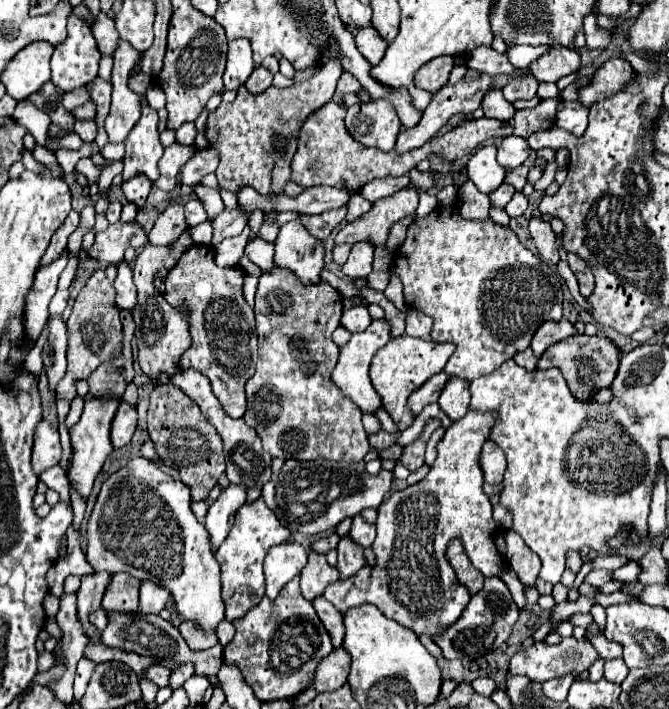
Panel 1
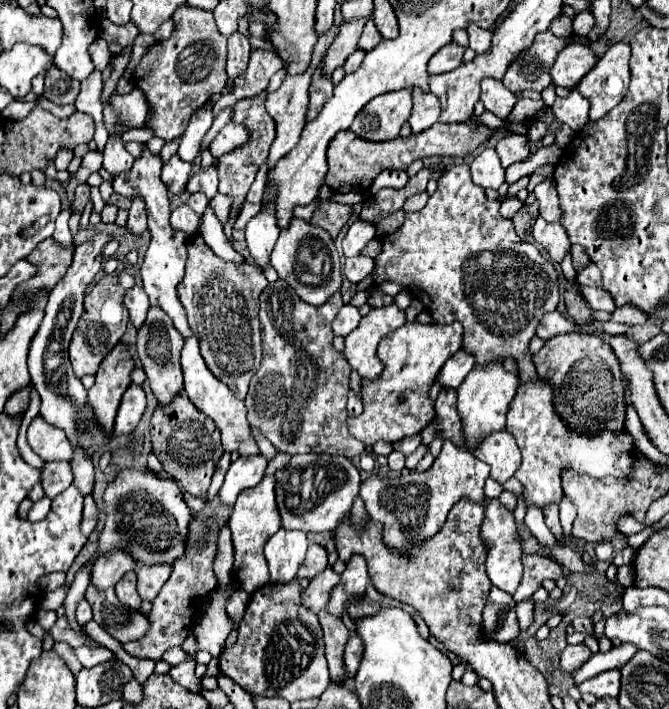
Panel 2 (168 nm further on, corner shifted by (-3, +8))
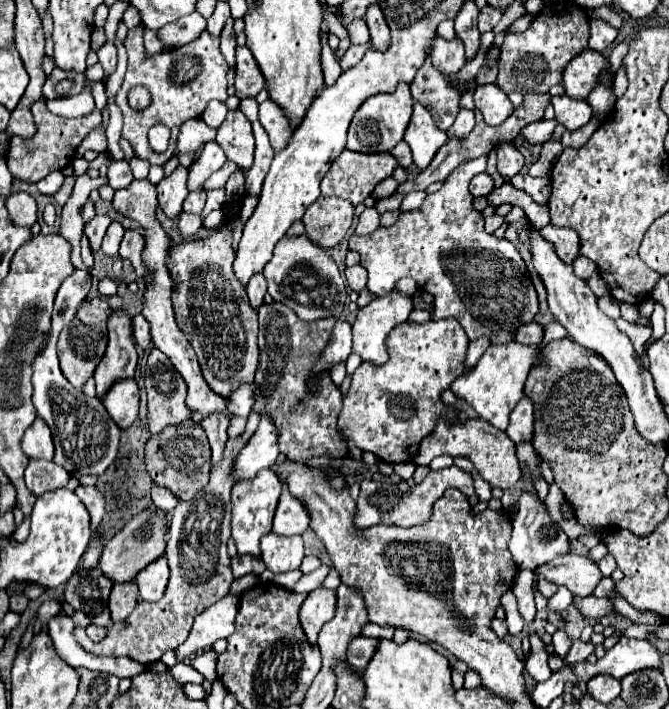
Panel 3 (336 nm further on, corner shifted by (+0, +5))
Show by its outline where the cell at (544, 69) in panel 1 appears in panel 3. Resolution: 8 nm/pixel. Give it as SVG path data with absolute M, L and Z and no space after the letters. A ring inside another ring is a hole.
M586 49L582 55L576 55L562 73L562 85L566 89L566 95L572 99L586 99L604 67L606 57L598 51Z

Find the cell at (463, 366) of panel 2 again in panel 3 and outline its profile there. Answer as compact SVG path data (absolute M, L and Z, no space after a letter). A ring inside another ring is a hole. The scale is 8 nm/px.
M480 337L480 339L476 339L476 341L470 341L464 367L466 367L466 369L472 369L472 367L480 361L480 357L482 357L482 353L488 349L488 345L490 345L490 339L486 339L486 337Z

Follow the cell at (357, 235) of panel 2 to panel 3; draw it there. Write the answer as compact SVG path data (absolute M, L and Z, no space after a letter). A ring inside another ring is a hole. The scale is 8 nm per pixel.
M364 209L364 213L358 217L358 225L356 225L354 233L356 235L370 235L378 227L380 227L378 213L374 209Z

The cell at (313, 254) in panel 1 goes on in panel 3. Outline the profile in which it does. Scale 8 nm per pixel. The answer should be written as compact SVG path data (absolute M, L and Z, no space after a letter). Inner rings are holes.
M308 235L284 237L282 241L278 241L278 245L274 247L274 257L264 267L264 275L268 281L268 293L272 295L272 299L286 303L304 321L340 317L348 299L346 285L344 285L344 279L340 277L336 261L322 247L312 243ZM296 291L314 293L314 305L308 305L308 307L300 305L294 299Z

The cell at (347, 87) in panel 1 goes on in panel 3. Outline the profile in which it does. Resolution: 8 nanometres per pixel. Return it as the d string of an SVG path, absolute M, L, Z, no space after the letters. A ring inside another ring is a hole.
M350 45L350 49L346 51L346 55L342 57L342 61L340 61L340 67L346 71L346 69L350 69L350 67L354 67L362 57L364 57L364 53L368 51L368 47L370 45Z

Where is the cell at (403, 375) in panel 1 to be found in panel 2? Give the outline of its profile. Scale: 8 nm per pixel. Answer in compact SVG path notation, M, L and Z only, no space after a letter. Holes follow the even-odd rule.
M411 322L389 332L377 348L377 356L385 368L377 378L361 380L363 412L359 416L347 418L349 434L367 446L375 444L377 440L393 444L407 436L419 434L435 418L429 390L437 380L437 372L457 350L461 350L461 344L463 326L459 322L445 326Z

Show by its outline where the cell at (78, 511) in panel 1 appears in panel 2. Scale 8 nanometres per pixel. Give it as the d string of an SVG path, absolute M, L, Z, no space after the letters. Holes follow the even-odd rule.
M75 450L73 452L73 462L71 462L71 468L73 468L73 484L81 490L81 494L91 494L93 490L93 478L95 478L95 470L93 470L93 464L91 464L91 458L85 456L83 450Z

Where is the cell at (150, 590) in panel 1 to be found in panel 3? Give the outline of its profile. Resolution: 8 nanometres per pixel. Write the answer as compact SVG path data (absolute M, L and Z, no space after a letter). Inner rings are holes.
M156 559L148 567L144 567L136 575L136 583L140 589L140 597L144 601L158 601L164 595L166 583L168 583L168 563L164 559Z

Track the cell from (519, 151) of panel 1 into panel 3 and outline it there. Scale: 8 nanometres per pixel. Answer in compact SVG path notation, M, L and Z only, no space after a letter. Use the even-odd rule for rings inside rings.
M504 143L498 147L498 173L502 177L514 177L524 165L524 155L512 145Z

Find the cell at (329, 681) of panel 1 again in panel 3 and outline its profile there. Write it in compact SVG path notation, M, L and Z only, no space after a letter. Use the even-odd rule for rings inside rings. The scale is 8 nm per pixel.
M358 637L350 641L350 647L346 651L346 661L356 669L356 671L364 671L366 665L370 663L374 651L378 647L378 639L370 639L370 637Z

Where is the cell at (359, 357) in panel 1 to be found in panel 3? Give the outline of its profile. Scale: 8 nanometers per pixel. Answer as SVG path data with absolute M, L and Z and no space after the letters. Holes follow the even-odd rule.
M388 293L386 297L376 297L376 301L372 301L370 305L366 305L364 309L358 311L356 321L352 325L352 333L354 333L354 345L352 345L352 353L360 355L364 361L374 363L374 365L384 365L388 361L388 353L386 353L386 345L384 339L386 335L400 323L404 323L410 315L410 311L414 309L412 299L408 295L402 293Z

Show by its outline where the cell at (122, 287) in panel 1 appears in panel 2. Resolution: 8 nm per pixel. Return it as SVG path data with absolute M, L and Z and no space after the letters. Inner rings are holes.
M133 286L131 290L127 290L125 308L129 310L129 320L139 330L147 318L147 312L149 312L149 300L141 286Z

